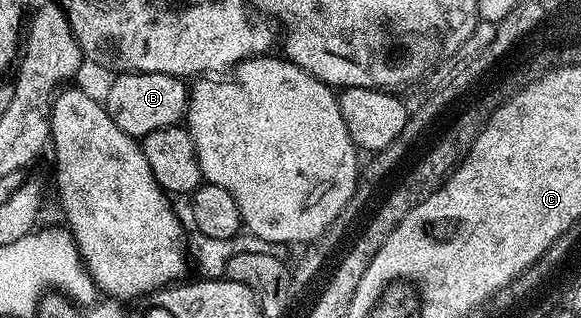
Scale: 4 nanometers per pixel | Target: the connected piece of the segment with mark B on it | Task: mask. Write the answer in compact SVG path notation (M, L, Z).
M119 73L104 96L106 113L129 137L141 139L160 127L179 124L185 118L188 85L183 78L163 73Z

